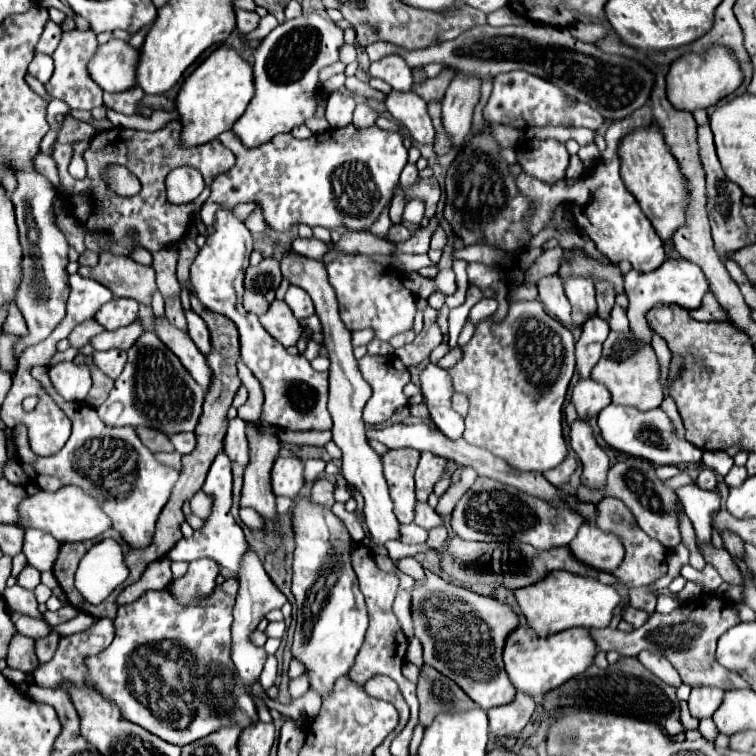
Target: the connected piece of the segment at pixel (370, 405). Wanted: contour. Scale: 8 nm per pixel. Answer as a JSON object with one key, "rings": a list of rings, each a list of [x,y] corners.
{"rings":[[[370,354],[358,360],[358,367],[364,380],[372,386],[372,395],[364,407],[364,422],[382,424],[390,420],[392,414],[408,402],[402,392],[410,382],[408,368],[396,356]]]}

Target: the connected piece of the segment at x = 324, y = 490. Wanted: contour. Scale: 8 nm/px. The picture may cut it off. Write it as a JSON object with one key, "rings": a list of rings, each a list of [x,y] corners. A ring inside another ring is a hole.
{"rings":[[[320,478],[320,480],[314,484],[314,488],[312,488],[312,496],[310,496],[310,500],[312,500],[314,504],[320,504],[320,506],[330,508],[330,506],[334,504],[334,496],[332,496],[332,492],[334,492],[334,486],[332,486],[328,480]]]}

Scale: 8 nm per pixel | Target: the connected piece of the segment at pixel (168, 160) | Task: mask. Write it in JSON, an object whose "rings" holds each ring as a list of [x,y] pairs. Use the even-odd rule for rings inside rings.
{"rings":[[[168,122],[162,130],[156,132],[142,132],[142,130],[130,130],[130,128],[112,128],[102,134],[96,134],[96,138],[90,142],[90,148],[84,152],[84,160],[88,164],[88,172],[84,180],[76,180],[68,174],[68,164],[72,160],[74,148],[70,144],[56,144],[54,146],[54,160],[58,164],[60,180],[62,180],[62,190],[64,198],[70,204],[70,210],[74,212],[76,220],[82,224],[86,230],[86,248],[98,252],[96,244],[96,234],[98,232],[110,232],[114,236],[114,246],[110,252],[114,254],[128,254],[130,248],[134,246],[144,246],[150,252],[166,248],[166,244],[176,244],[186,236],[190,224],[192,224],[192,212],[204,204],[204,200],[210,196],[210,184],[212,180],[228,172],[234,166],[234,154],[220,144],[220,140],[212,140],[202,146],[182,146],[180,140],[180,124],[178,122]],[[106,166],[124,166],[128,168],[142,184],[142,190],[136,196],[120,196],[112,192],[106,184],[104,170]],[[178,166],[192,166],[198,168],[204,176],[206,188],[204,192],[192,200],[190,204],[180,204],[174,206],[166,200],[166,190],[164,190],[164,178],[168,176],[170,170]],[[128,230],[138,232],[138,240],[134,242],[132,238],[126,236]]]}

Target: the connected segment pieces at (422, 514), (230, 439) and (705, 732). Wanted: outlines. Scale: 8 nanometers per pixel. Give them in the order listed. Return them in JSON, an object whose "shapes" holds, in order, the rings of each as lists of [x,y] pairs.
{"shapes":[[[[418,502],[418,504],[416,504],[416,518],[414,518],[414,522],[416,522],[418,526],[422,526],[422,528],[428,528],[428,530],[444,524],[442,516],[436,514],[436,510],[430,508],[430,506],[424,504],[424,502]]],[[[234,418],[228,424],[228,432],[224,438],[224,454],[232,460],[238,462],[240,466],[248,464],[248,442],[244,434],[246,422],[242,418]]],[[[710,718],[700,720],[698,730],[700,730],[700,734],[702,734],[706,740],[714,740],[714,738],[716,738],[716,724],[714,724]]]]}

